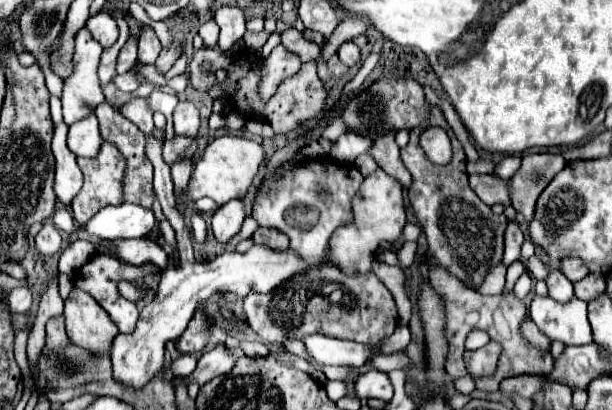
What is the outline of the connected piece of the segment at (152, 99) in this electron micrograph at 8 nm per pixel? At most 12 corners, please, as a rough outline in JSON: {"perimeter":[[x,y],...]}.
{"perimeter":[[152,92],[146,96],[152,112],[167,118],[166,140],[173,140],[172,112],[178,104],[176,94]]}

